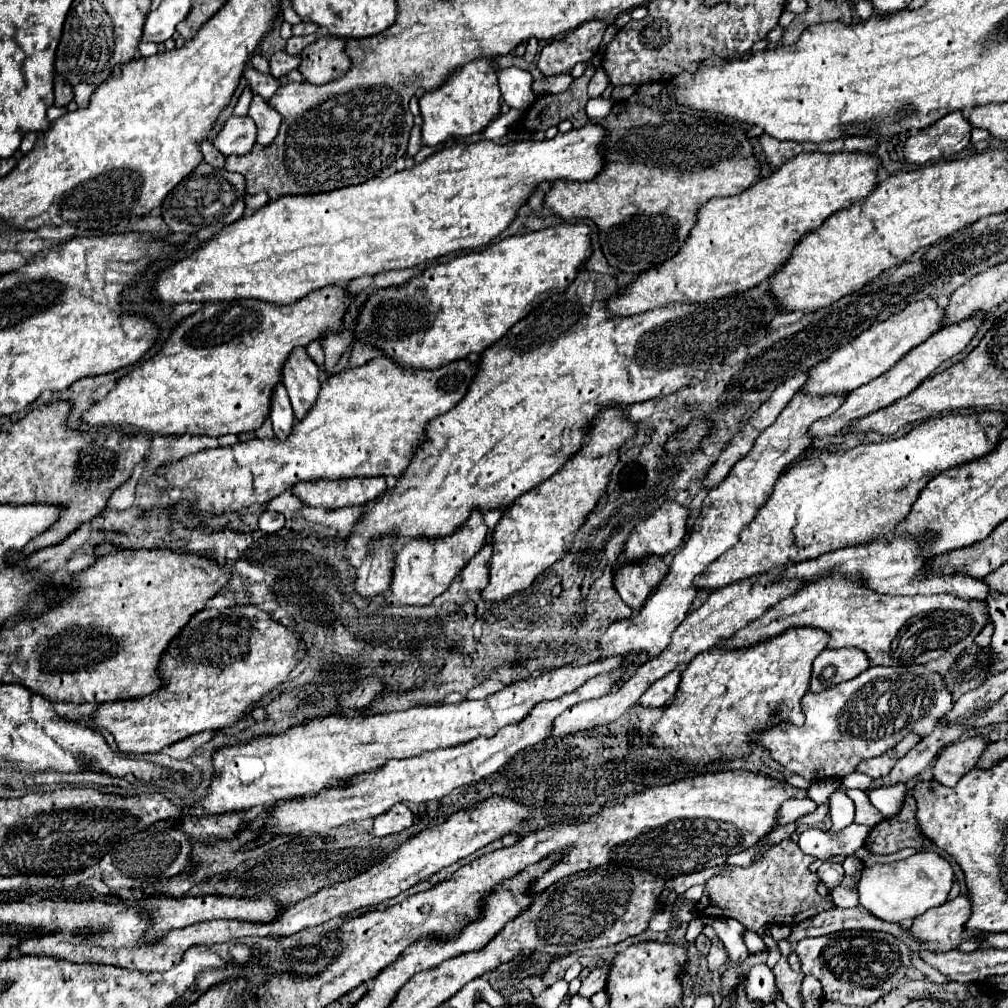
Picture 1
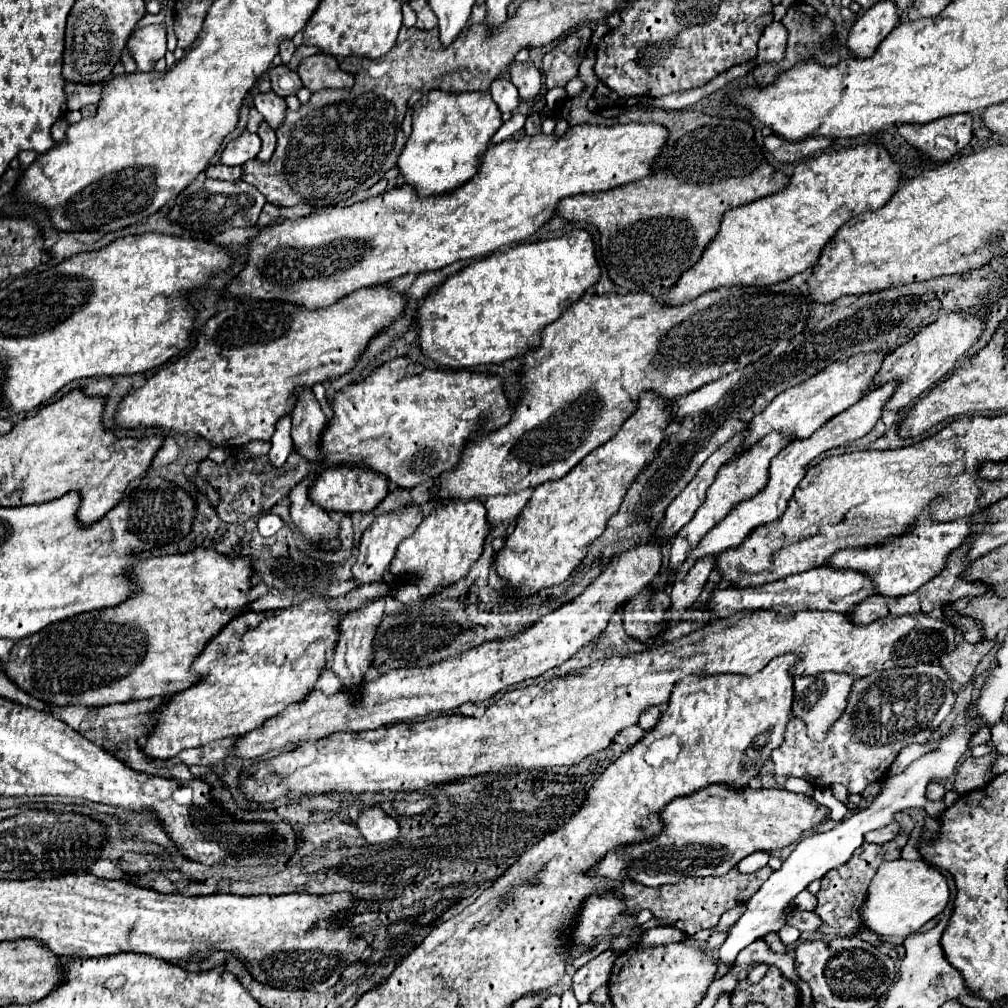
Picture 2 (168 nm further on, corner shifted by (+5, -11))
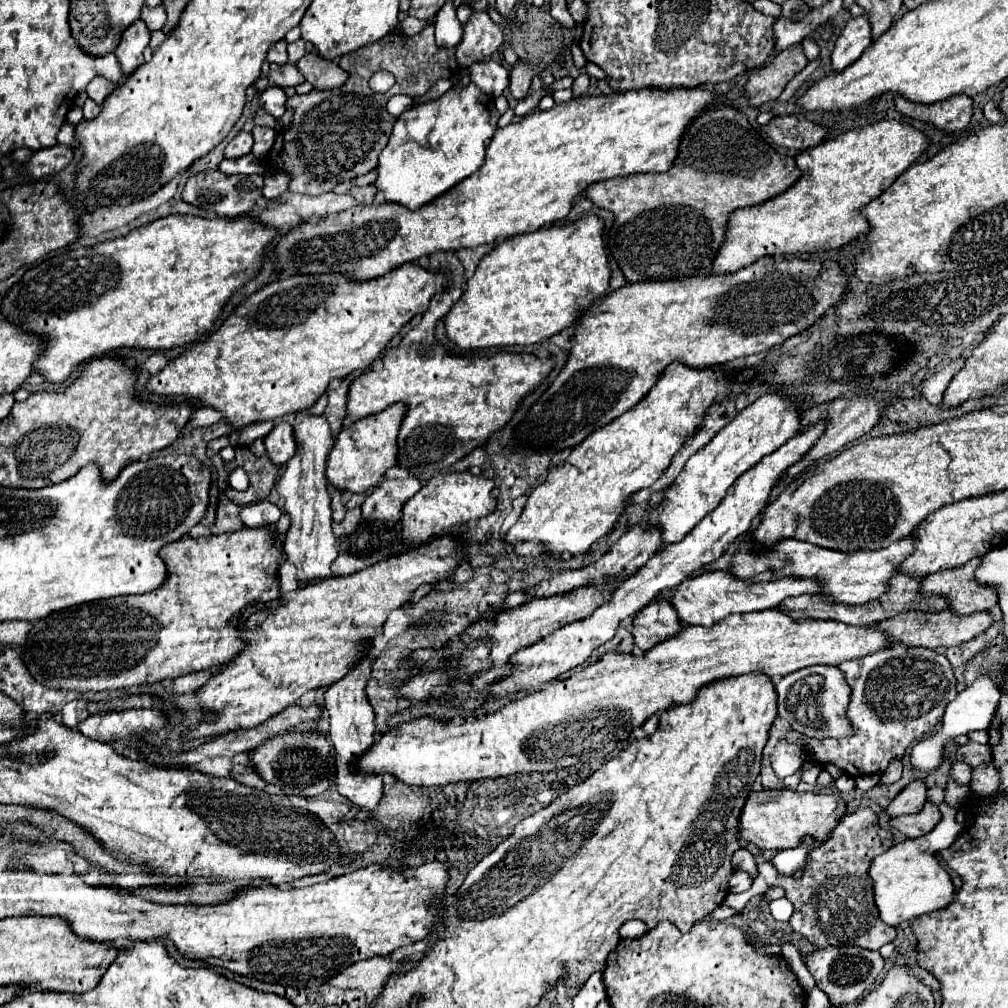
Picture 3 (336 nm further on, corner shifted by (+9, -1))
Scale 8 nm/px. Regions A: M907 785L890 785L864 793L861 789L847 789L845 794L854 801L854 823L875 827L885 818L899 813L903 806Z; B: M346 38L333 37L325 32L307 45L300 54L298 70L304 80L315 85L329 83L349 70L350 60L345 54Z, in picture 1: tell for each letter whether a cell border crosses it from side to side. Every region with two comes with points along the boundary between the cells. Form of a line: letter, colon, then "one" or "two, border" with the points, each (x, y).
A: two, border (868, 793), (867, 796), (870, 802), (885, 817)
B: one

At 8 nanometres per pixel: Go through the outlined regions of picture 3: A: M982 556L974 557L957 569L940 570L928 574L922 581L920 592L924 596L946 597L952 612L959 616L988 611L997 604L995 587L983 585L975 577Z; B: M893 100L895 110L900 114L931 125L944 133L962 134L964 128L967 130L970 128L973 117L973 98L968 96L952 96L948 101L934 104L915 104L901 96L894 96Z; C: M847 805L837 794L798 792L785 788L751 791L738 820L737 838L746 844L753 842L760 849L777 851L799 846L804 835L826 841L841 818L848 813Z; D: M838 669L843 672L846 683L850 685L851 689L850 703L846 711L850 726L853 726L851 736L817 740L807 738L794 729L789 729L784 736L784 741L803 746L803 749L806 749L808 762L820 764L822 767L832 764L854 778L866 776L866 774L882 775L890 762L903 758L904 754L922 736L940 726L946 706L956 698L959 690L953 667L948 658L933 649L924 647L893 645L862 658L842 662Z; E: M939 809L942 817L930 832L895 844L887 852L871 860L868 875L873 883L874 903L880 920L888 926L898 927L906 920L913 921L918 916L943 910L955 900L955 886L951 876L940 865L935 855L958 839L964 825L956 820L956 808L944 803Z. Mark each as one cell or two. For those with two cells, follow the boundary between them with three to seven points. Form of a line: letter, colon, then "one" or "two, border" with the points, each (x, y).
A: one
B: one
C: one
D: one
E: one

